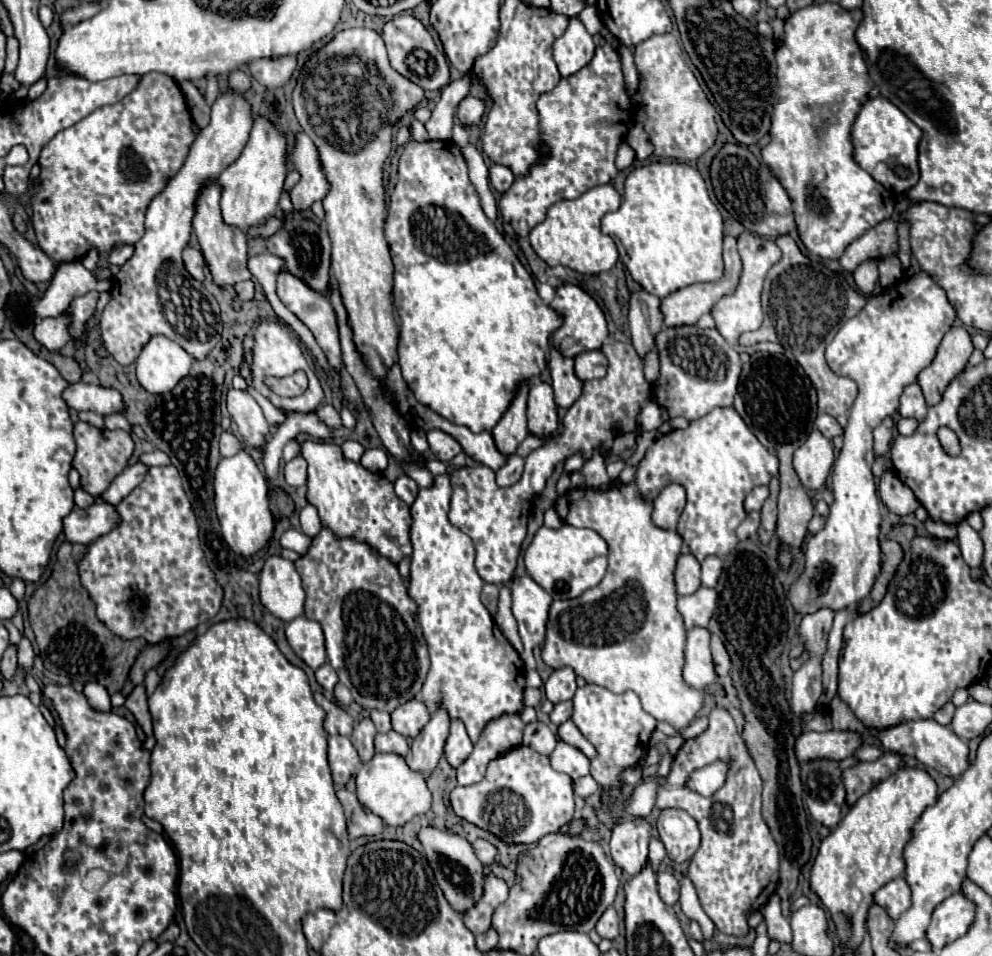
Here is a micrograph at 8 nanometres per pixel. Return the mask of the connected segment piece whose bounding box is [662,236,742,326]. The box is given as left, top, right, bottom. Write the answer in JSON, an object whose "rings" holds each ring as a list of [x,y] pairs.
{"rings":[[[726,236],[724,238],[724,264],[726,264],[726,270],[724,270],[724,276],[716,282],[704,282],[704,284],[692,284],[692,286],[686,286],[682,290],[676,290],[672,292],[668,298],[662,300],[662,314],[664,314],[664,326],[682,326],[682,324],[696,324],[704,314],[708,314],[712,310],[712,306],[732,294],[736,290],[736,284],[740,280],[740,274],[742,274],[742,262],[740,262],[740,254],[736,250],[736,240],[732,236]]]}

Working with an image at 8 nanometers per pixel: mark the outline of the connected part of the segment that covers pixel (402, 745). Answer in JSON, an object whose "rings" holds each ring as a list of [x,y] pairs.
{"rings":[[[390,730],[386,734],[376,734],[374,744],[376,744],[376,752],[390,752],[390,754],[398,754],[402,758],[406,758],[406,754],[410,752],[406,738],[394,730]]]}

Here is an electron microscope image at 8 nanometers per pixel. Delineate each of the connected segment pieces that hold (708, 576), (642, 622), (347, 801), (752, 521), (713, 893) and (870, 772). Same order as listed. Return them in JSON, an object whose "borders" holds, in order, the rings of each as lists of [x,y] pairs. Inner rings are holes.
{"borders":[[[[708,556],[702,562],[702,586],[714,588],[718,582],[718,576],[722,572],[722,560],[718,556]]],[[[634,482],[614,486],[606,492],[592,490],[592,488],[574,488],[556,500],[558,516],[572,526],[578,528],[592,528],[596,530],[608,544],[608,572],[602,582],[582,596],[574,600],[554,600],[548,618],[546,642],[542,646],[542,660],[552,668],[572,666],[578,676],[586,682],[604,686],[616,694],[626,690],[636,692],[642,702],[642,708],[654,716],[656,720],[664,720],[672,724],[676,730],[684,730],[696,714],[704,706],[706,690],[692,688],[682,678],[684,668],[684,644],[686,644],[686,628],[684,620],[676,608],[676,584],[674,584],[674,570],[676,560],[680,556],[682,538],[674,530],[656,528],[650,520],[652,504],[646,502]]],[[[340,788],[336,792],[340,804],[344,806],[346,812],[346,820],[348,820],[348,834],[350,840],[360,838],[360,836],[378,836],[382,834],[382,820],[372,814],[370,810],[366,810],[354,792],[348,792],[346,788]]],[[[750,512],[750,514],[744,518],[744,522],[738,526],[736,536],[738,536],[740,540],[746,540],[746,538],[750,538],[750,536],[756,534],[758,526],[760,526],[760,512]]],[[[717,707],[712,713],[718,713],[721,720],[710,714],[710,726],[700,736],[684,742],[678,756],[674,758],[666,782],[660,786],[656,806],[660,810],[682,808],[698,822],[702,844],[692,856],[686,876],[694,882],[700,904],[716,928],[724,934],[746,936],[750,932],[748,916],[760,910],[778,888],[778,846],[760,814],[762,780],[744,746],[744,740],[734,720],[730,720],[729,712]],[[716,758],[732,760],[732,768],[728,772],[726,784],[712,798],[704,798],[684,788],[684,782],[692,770],[710,764]]],[[[886,752],[874,762],[858,762],[856,766],[842,770],[848,806],[852,806],[864,792],[868,792],[880,780],[886,780],[900,766],[902,766],[900,758],[892,752]]]]}

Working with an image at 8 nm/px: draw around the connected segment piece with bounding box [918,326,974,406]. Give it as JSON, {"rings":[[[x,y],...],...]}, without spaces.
{"rings":[[[954,326],[944,334],[936,358],[928,368],[918,374],[918,384],[924,392],[928,406],[940,402],[942,392],[950,384],[950,380],[956,378],[956,374],[960,374],[968,364],[972,350],[974,346],[966,328]]]}

